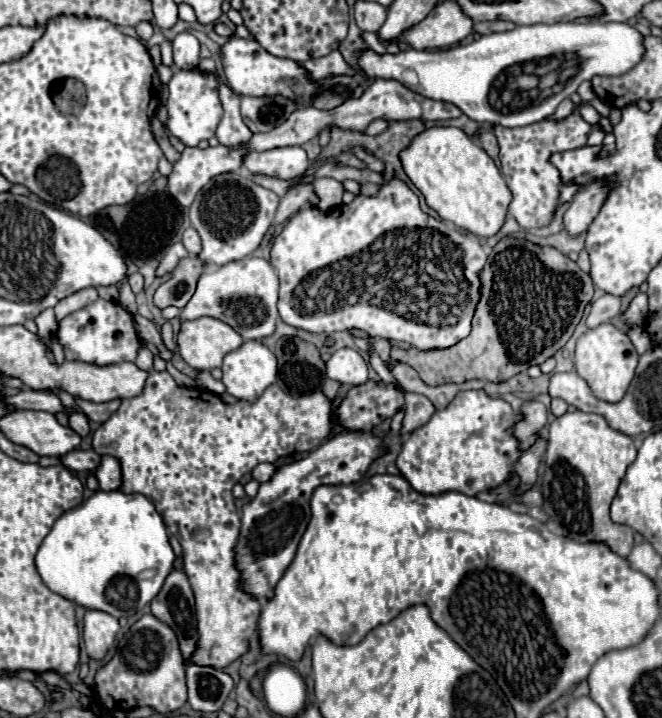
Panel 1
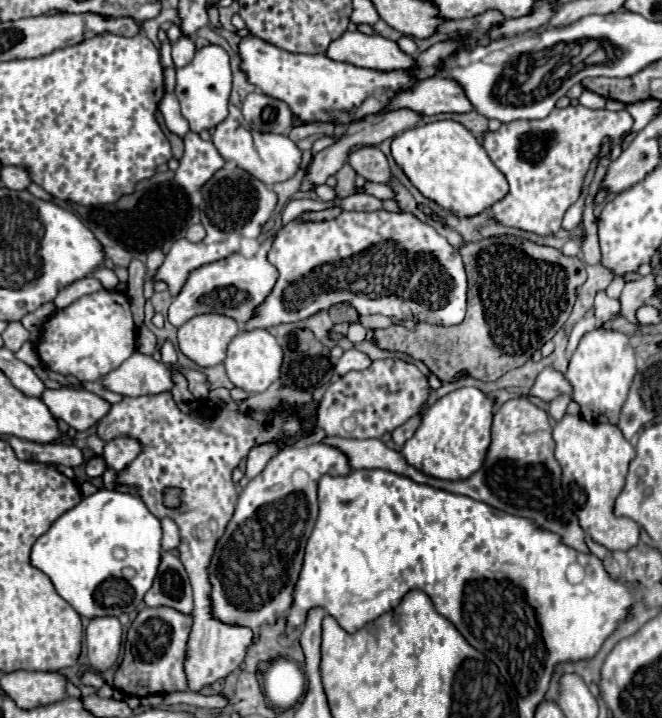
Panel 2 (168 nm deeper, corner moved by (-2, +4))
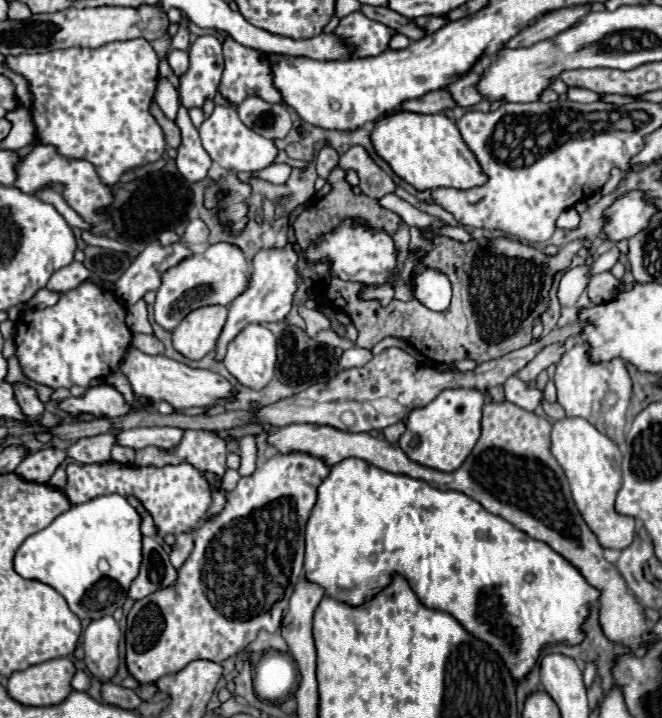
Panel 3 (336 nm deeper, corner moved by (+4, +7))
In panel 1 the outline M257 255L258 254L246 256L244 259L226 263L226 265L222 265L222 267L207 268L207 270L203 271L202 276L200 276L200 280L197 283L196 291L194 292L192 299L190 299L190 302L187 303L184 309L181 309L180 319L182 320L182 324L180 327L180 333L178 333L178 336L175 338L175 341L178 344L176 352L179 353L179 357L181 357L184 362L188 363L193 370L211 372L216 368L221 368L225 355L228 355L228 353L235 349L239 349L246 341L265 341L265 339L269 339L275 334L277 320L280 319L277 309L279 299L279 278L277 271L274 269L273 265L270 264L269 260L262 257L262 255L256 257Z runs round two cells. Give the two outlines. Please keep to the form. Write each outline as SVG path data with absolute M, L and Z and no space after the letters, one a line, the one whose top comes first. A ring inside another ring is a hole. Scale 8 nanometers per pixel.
M246 256L222 267L207 268L197 283L196 291L184 309L181 320L214 317L230 325L246 341L265 341L275 334L279 314L279 278L267 258Z
M214 317L181 322L180 333L175 338L178 344L176 352L193 370L211 372L221 368L225 355L245 343L230 325Z

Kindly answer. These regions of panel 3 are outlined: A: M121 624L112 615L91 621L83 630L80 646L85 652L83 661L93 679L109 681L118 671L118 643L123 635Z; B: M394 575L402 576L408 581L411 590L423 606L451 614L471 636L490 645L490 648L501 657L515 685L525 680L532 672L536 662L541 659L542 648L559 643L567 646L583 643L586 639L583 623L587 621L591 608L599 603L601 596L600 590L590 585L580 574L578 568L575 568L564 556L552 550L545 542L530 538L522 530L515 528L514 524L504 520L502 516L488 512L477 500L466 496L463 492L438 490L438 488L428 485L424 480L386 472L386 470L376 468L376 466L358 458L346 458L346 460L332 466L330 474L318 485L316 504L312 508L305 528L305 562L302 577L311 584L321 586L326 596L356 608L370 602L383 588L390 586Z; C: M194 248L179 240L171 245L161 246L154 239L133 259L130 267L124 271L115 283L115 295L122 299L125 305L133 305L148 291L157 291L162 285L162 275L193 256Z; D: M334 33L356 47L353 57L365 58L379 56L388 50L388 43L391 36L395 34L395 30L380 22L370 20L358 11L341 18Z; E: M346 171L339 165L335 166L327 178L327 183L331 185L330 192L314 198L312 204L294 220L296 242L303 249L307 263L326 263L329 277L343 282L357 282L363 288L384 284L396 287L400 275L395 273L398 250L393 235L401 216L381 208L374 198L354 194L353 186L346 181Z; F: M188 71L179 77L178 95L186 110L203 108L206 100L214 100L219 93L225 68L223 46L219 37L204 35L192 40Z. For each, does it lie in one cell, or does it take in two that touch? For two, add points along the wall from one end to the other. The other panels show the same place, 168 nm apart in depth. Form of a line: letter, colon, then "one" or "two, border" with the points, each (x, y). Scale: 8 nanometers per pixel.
A: one
B: one
C: one
D: one
E: two, border (392, 235), (352, 216), (322, 233), (303, 249)
F: one

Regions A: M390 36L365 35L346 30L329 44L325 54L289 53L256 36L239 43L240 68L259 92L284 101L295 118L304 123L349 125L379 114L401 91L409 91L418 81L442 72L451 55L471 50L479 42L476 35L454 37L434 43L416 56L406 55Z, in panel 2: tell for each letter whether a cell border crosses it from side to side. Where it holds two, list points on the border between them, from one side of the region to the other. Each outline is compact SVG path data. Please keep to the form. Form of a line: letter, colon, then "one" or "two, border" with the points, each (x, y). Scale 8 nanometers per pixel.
A: two, border (325, 53), (333, 60), (380, 70), (412, 66), (414, 56)

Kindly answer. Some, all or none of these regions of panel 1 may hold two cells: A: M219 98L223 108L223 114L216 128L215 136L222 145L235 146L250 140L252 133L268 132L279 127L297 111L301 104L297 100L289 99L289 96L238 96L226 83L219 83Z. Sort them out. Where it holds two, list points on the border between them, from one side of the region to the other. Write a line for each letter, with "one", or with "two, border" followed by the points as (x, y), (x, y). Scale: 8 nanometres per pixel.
A: two, border (241, 96), (239, 105), (240, 116), (252, 132)

